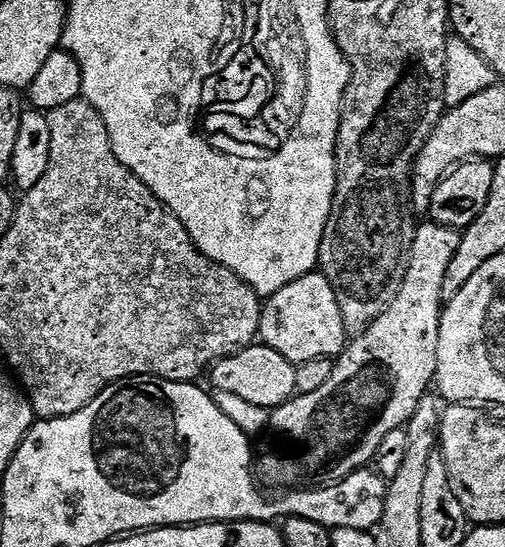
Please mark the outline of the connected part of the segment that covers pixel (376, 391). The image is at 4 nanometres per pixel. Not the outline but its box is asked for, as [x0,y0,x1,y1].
[254,223,461,490]

